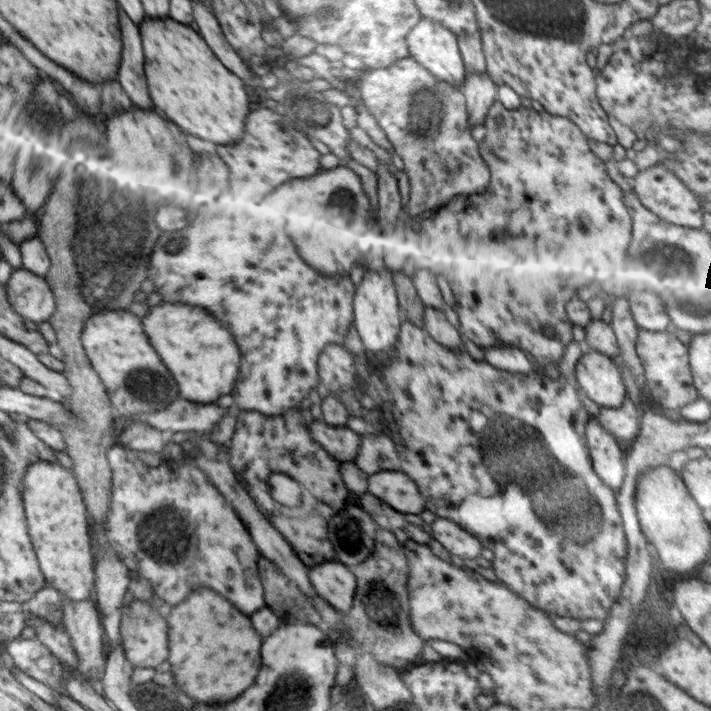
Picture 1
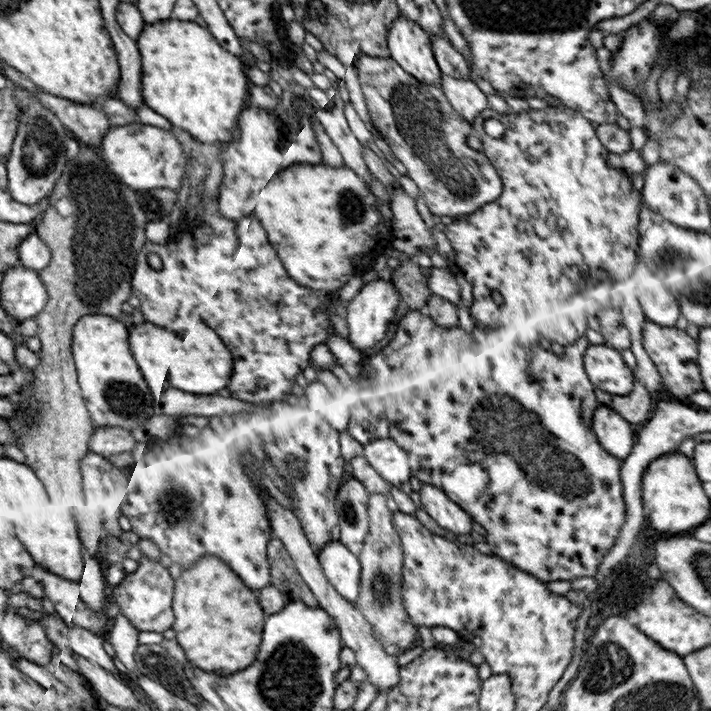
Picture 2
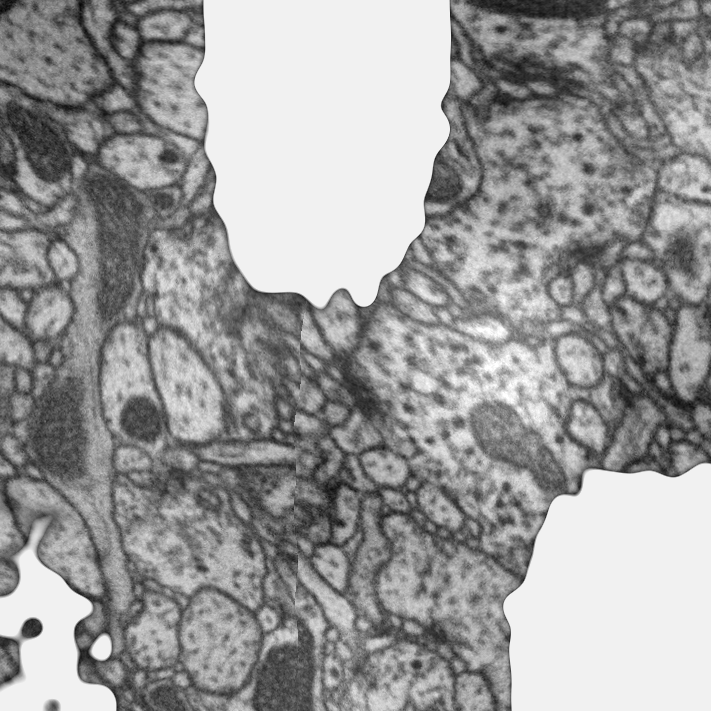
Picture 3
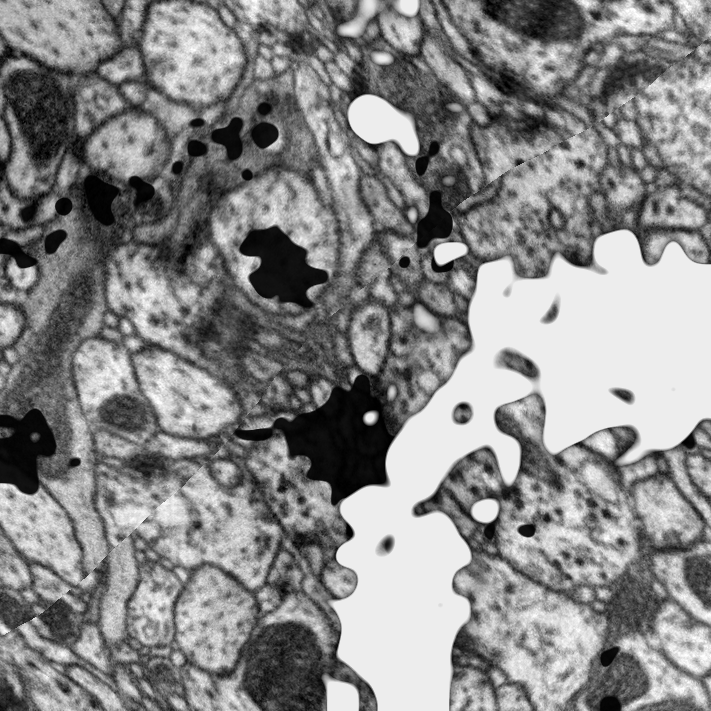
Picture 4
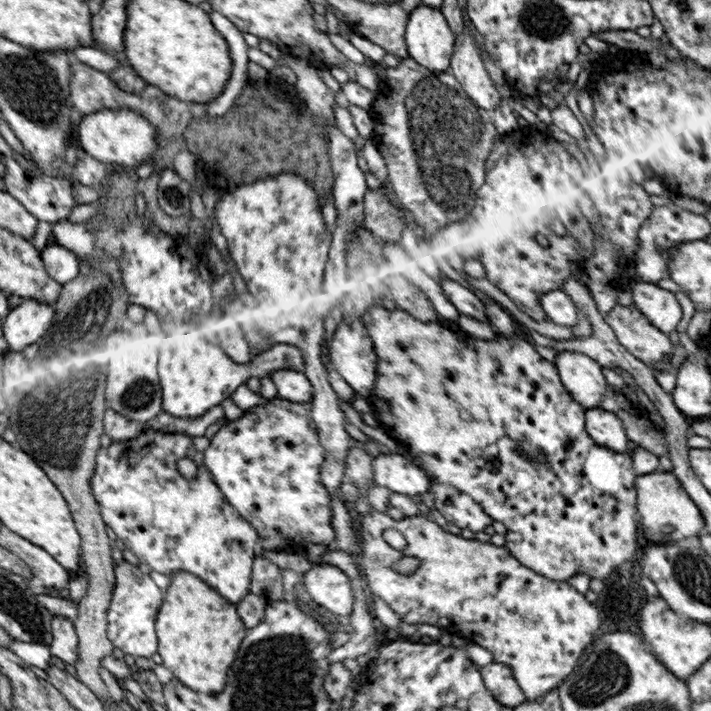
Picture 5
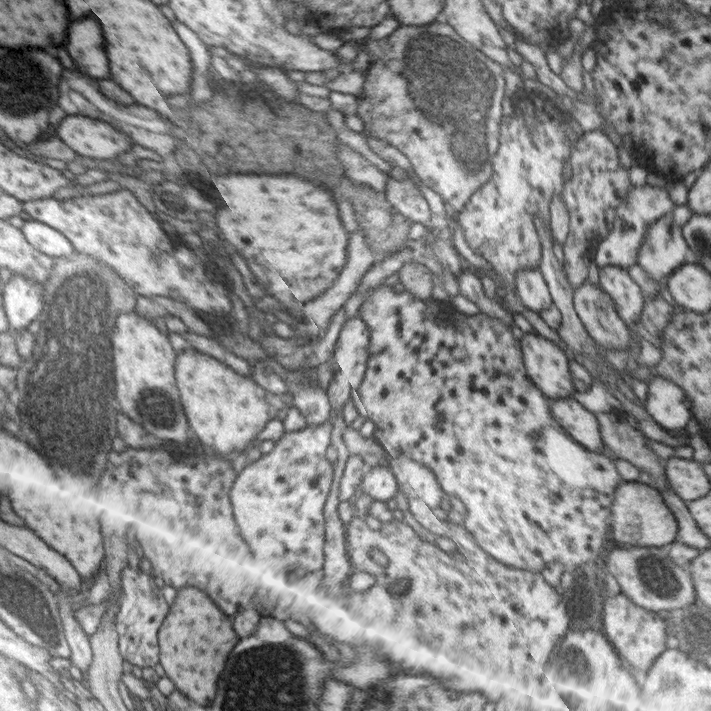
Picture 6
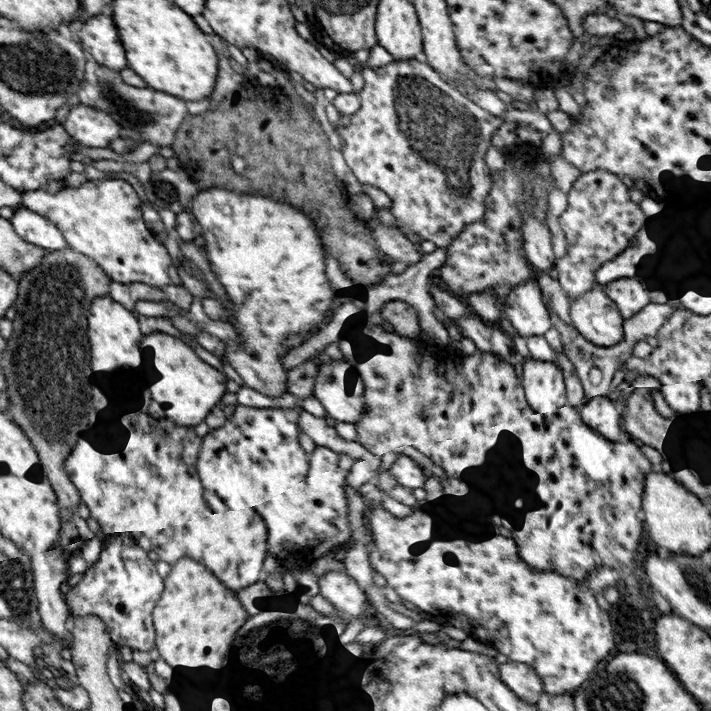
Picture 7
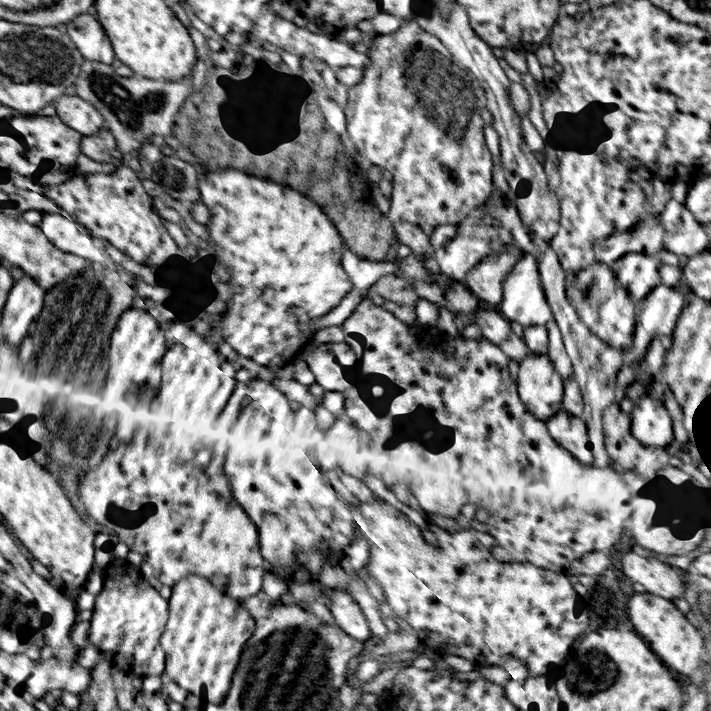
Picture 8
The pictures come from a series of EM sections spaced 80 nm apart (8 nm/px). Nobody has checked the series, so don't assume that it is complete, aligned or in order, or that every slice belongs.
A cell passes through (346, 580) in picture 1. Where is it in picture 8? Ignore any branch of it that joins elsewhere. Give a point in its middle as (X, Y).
(349, 615)

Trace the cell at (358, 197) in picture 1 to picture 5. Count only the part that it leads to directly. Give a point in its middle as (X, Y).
(275, 233)

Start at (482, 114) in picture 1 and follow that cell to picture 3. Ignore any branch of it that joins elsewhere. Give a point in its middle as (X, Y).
(456, 80)

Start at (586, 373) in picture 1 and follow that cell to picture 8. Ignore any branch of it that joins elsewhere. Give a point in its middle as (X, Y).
(541, 388)

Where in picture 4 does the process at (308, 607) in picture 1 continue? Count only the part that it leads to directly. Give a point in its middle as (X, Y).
(284, 574)

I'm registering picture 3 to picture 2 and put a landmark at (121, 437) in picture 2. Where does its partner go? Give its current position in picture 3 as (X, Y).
(141, 458)

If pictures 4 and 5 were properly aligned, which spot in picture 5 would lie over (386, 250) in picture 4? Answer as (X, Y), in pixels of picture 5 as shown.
(376, 249)

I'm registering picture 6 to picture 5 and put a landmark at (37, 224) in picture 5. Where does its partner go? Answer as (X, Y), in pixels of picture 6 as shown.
(16, 202)

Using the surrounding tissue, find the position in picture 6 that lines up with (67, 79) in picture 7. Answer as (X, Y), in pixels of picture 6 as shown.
(49, 88)

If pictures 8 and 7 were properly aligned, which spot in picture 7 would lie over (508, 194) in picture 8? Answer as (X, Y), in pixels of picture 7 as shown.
(507, 217)

